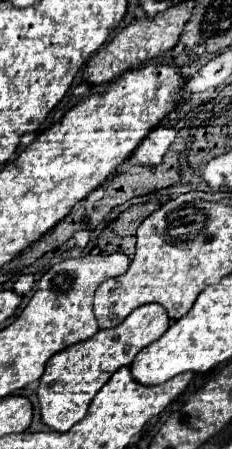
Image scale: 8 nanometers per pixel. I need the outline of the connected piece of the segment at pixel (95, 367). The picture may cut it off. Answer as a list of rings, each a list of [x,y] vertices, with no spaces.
[[[145,304],[133,310],[119,326],[111,330],[99,330],[89,340],[77,342],[75,346],[69,346],[59,354],[51,356],[47,360],[37,390],[43,422],[57,432],[67,432],[73,424],[83,420],[91,400],[95,398],[99,388],[111,378],[111,374],[121,366],[129,366],[137,352],[155,342],[167,328],[169,316],[165,308],[159,304]]]

